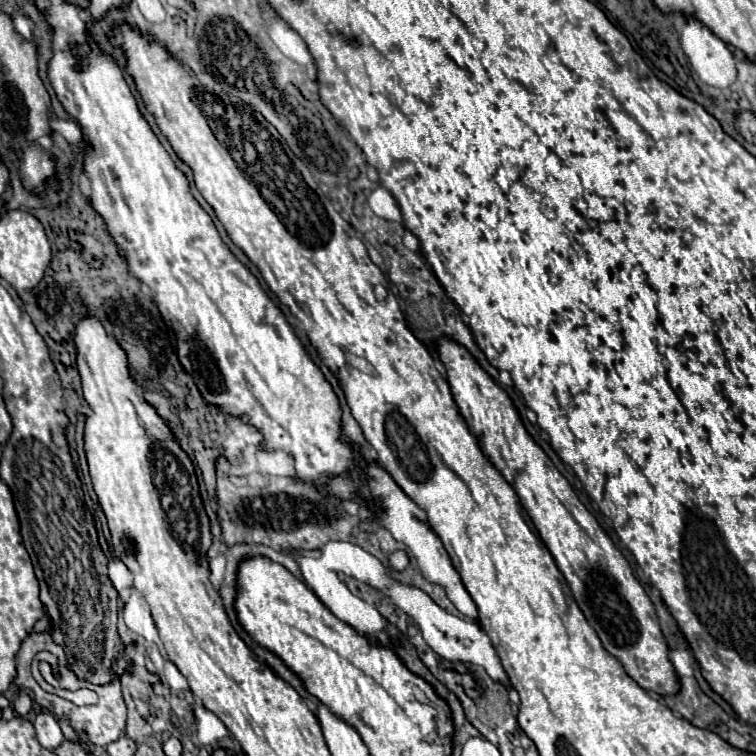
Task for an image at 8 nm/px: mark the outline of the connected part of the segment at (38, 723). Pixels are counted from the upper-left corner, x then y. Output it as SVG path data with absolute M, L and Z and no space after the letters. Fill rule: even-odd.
M47 711L39 713L33 725L35 725L37 739L39 739L39 743L41 743L45 749L53 751L53 749L57 749L57 747L61 745L61 741L63 741L63 733L61 733L59 723L53 719L51 713L47 713Z

